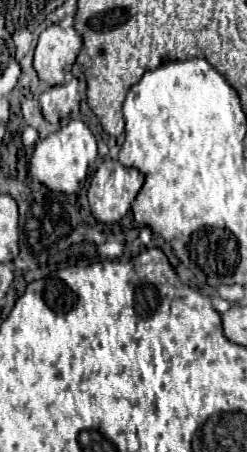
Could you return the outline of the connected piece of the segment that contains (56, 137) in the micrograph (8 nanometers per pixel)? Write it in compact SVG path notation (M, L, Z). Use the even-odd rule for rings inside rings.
M72 119L62 125L56 133L40 139L34 147L34 155L30 159L30 175L46 185L52 191L60 193L76 193L86 181L86 169L90 171L98 156L97 141L88 129L88 125L80 119Z

